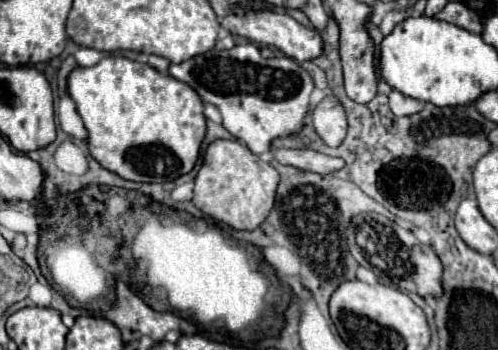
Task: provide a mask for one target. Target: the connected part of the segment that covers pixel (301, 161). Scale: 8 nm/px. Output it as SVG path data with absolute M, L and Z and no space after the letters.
M274 148L270 152L284 166L294 166L294 168L316 172L316 174L330 174L330 172L340 170L344 166L344 162L340 158L332 158L332 156L326 156L326 154L314 152L314 150Z

